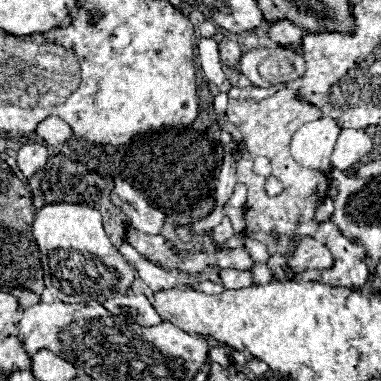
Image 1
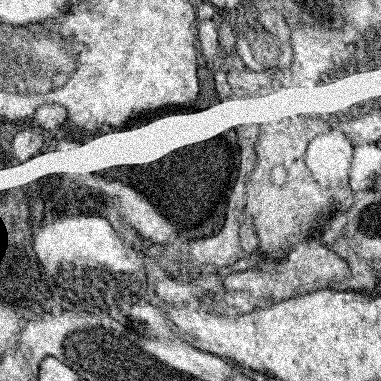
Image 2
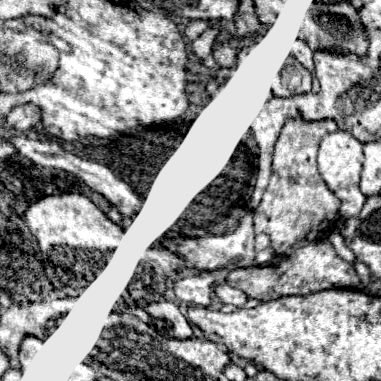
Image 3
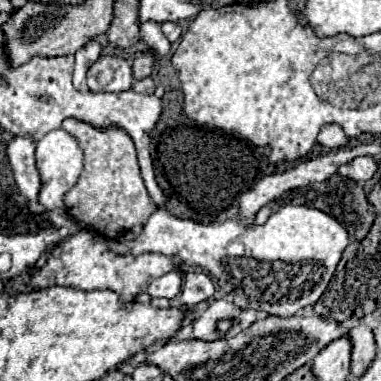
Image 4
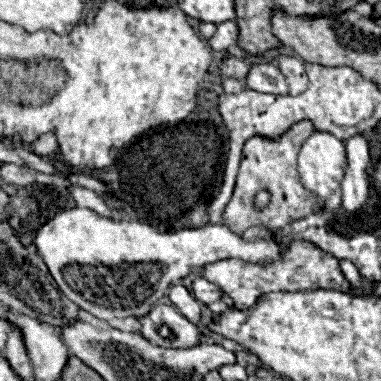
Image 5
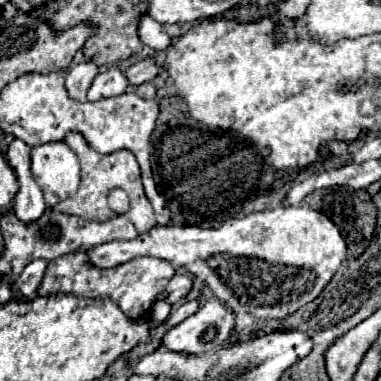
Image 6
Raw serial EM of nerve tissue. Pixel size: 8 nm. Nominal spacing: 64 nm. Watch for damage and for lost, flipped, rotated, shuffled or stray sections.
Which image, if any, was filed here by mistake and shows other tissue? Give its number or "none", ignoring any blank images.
none

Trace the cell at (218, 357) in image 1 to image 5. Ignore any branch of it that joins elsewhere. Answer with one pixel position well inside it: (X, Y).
(234, 374)

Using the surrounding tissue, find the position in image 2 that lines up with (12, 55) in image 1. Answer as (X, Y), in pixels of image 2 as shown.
(8, 42)

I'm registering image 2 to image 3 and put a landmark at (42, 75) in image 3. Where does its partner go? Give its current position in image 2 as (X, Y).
(59, 79)

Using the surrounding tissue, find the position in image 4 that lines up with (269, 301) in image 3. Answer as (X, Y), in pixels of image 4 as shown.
(119, 291)

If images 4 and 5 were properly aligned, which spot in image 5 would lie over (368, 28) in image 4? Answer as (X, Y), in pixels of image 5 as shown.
(20, 21)

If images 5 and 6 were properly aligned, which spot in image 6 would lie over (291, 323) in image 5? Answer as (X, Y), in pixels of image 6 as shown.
(86, 326)

